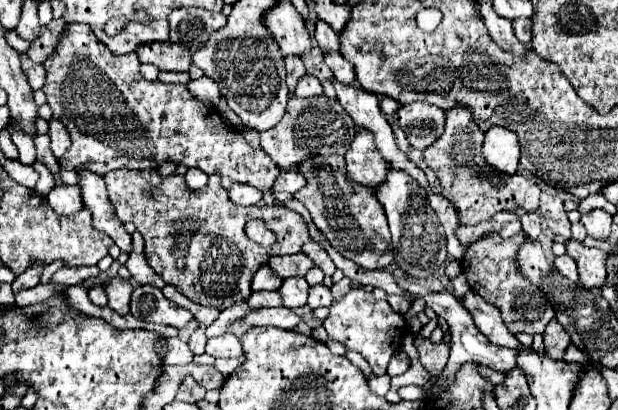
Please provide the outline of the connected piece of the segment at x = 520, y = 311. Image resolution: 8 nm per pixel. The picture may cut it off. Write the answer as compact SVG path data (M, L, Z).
M522 232L508 240L500 238L498 234L488 234L488 238L482 238L482 242L474 242L468 248L462 268L470 288L476 290L476 294L480 294L486 302L500 308L502 318L512 334L526 332L534 336L544 332L546 324L554 318L554 310L536 286L532 286L522 274L516 274L516 246L520 246L524 238L526 236Z

